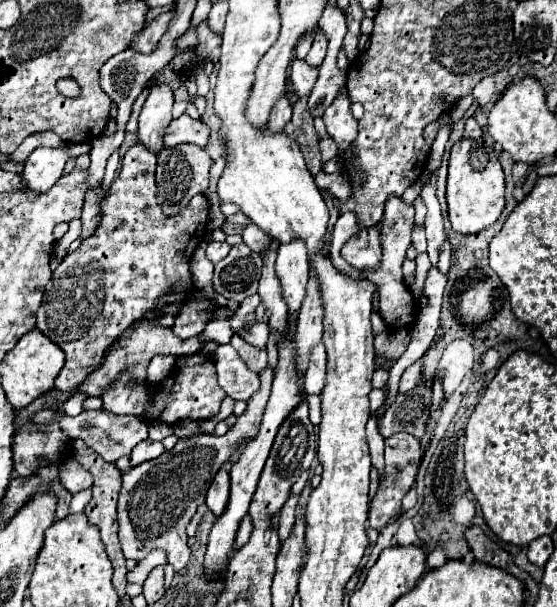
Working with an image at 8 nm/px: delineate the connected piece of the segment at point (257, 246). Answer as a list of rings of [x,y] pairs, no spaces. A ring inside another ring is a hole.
[[[254,223],[244,227],[242,237],[244,237],[244,243],[256,253],[262,253],[264,247],[268,247],[268,243],[270,243],[270,237],[260,227],[254,227]]]

